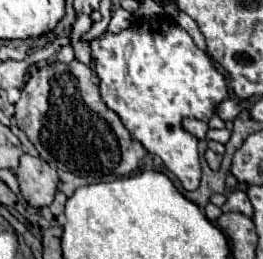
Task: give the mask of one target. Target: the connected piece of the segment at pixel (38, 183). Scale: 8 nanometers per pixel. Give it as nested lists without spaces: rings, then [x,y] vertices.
[[[22,155],[20,167],[16,169],[20,193],[32,207],[48,207],[54,201],[58,187],[58,173],[40,157]]]

